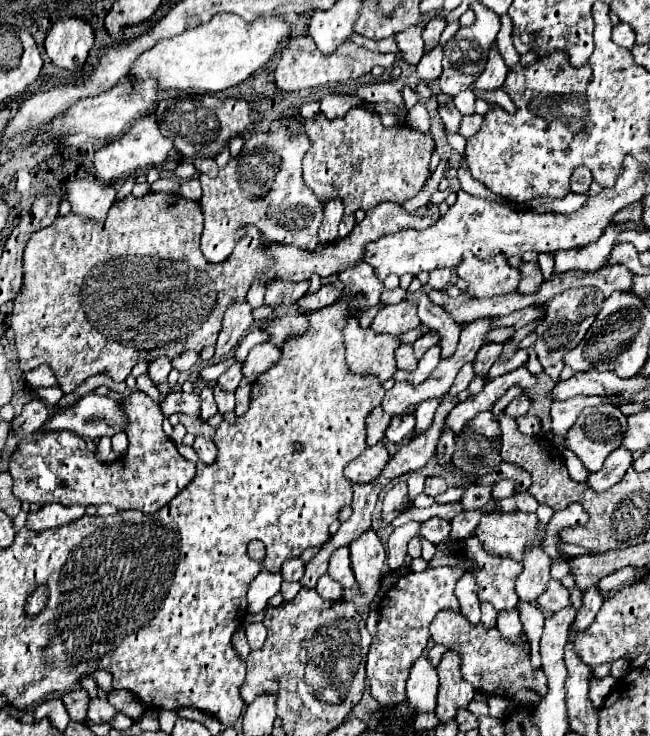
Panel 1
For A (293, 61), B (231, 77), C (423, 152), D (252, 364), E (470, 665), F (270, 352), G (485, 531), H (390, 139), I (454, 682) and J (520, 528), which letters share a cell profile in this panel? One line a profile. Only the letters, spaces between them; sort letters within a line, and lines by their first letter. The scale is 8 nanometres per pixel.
A
B
C H
D F
E
G J
I

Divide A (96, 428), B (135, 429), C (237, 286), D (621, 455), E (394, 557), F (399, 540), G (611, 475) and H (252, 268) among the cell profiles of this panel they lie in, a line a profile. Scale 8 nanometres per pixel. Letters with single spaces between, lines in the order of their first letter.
A
B
C H
D G
E F

